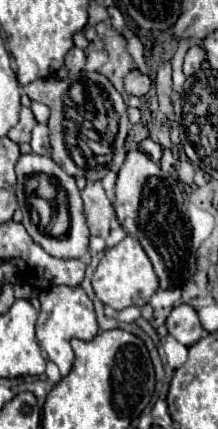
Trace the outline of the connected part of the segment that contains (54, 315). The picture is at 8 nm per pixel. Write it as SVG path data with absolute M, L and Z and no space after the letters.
M58 285L48 291L42 291L40 301L42 301L42 309L40 309L40 315L36 321L36 339L42 345L42 349L46 351L46 357L50 361L54 361L60 367L62 377L66 377L70 373L70 367L74 361L70 341L72 339L92 341L98 333L94 305L82 287L68 287L68 285Z

